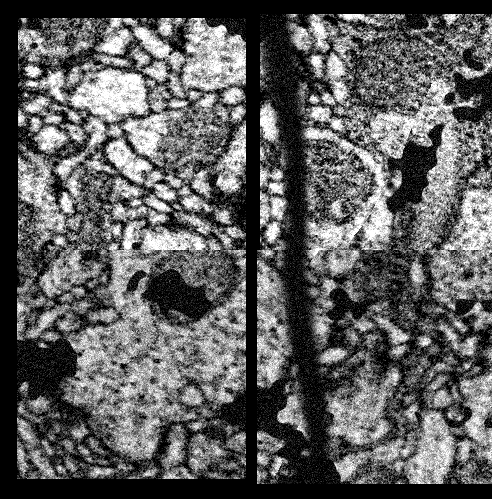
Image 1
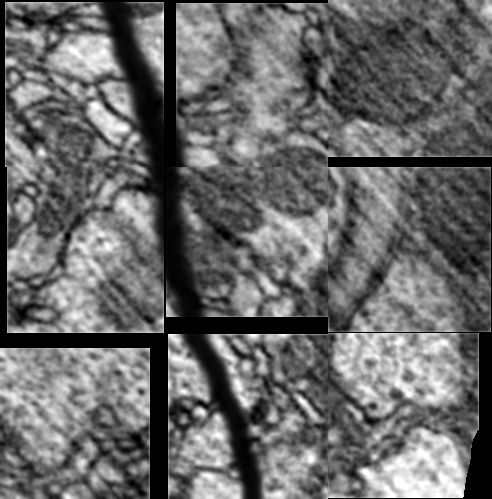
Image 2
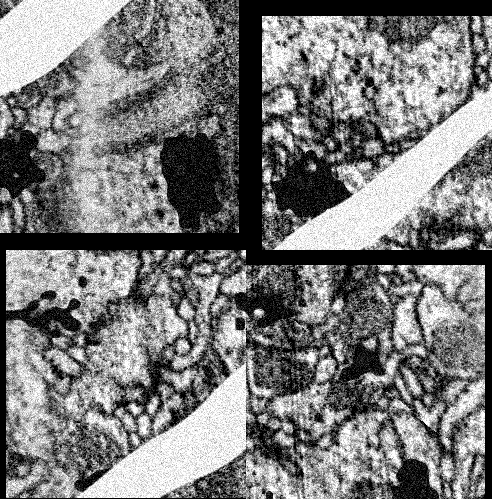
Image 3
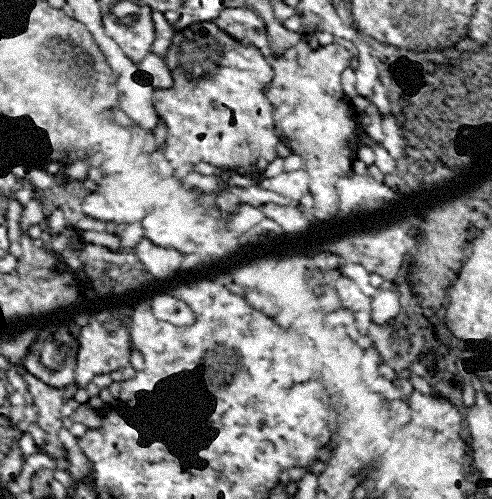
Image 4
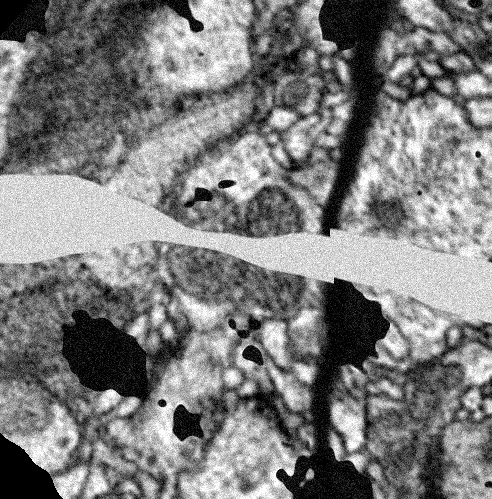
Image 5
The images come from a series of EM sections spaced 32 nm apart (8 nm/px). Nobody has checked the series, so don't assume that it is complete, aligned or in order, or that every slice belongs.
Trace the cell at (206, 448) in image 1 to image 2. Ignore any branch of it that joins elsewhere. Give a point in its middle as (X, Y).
(111, 486)

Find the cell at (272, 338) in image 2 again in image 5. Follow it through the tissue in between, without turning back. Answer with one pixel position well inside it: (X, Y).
(281, 119)

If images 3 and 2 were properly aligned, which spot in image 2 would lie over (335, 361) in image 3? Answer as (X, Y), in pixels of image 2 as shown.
(28, 198)

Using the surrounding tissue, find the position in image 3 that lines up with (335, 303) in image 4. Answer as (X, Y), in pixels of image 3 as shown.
(29, 105)

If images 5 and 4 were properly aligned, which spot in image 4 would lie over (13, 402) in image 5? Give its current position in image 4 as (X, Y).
(433, 15)

